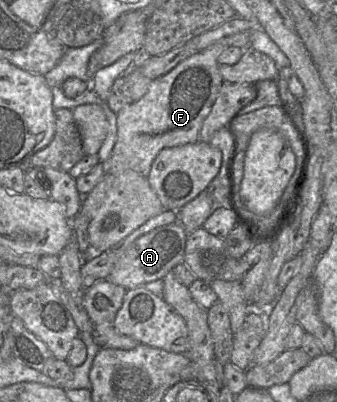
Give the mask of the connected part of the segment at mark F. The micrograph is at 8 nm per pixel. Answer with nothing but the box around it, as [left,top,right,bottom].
[80,33,248,219]

